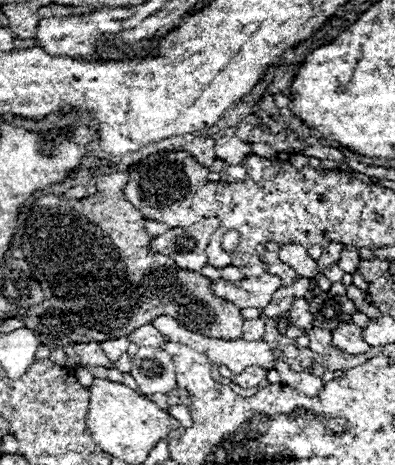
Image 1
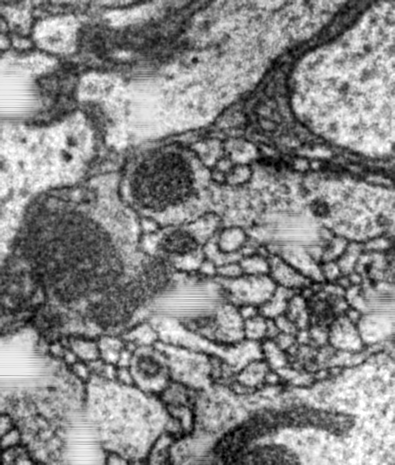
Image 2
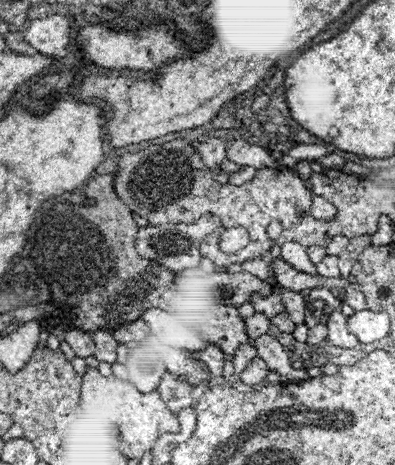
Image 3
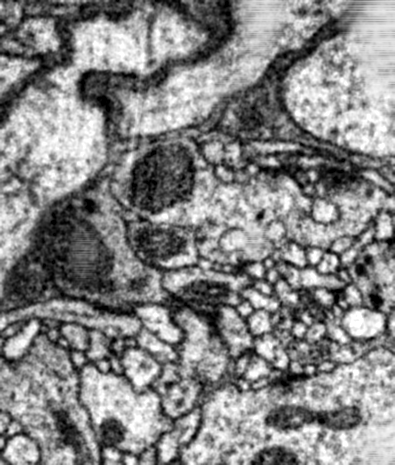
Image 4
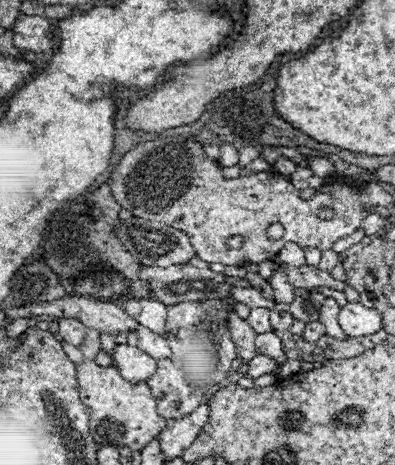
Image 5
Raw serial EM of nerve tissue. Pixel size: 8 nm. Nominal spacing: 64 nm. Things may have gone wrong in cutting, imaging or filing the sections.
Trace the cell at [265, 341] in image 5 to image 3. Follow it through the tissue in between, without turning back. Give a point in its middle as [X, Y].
[269, 349]

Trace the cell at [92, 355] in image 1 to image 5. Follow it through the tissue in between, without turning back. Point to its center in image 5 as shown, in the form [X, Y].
[72, 331]

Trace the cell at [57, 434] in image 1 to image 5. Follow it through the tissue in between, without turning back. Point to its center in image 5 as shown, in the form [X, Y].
[36, 384]

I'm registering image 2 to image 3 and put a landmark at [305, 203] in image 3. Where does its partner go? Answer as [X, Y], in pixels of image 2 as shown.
[305, 203]

